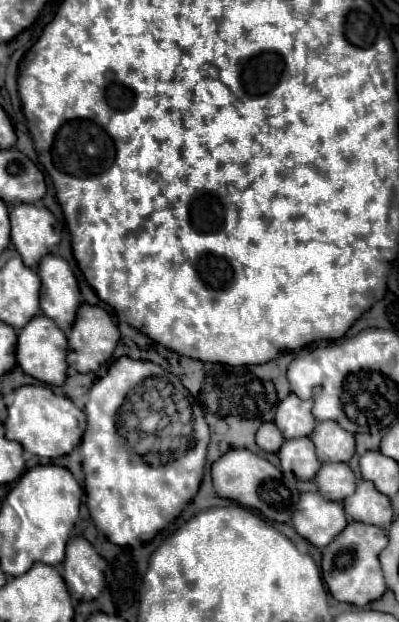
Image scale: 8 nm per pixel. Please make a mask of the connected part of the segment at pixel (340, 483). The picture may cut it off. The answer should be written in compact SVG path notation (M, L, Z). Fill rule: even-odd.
M322 464L318 470L314 482L318 484L318 490L324 498L342 502L350 494L354 494L356 488L356 476L348 468L348 464Z

